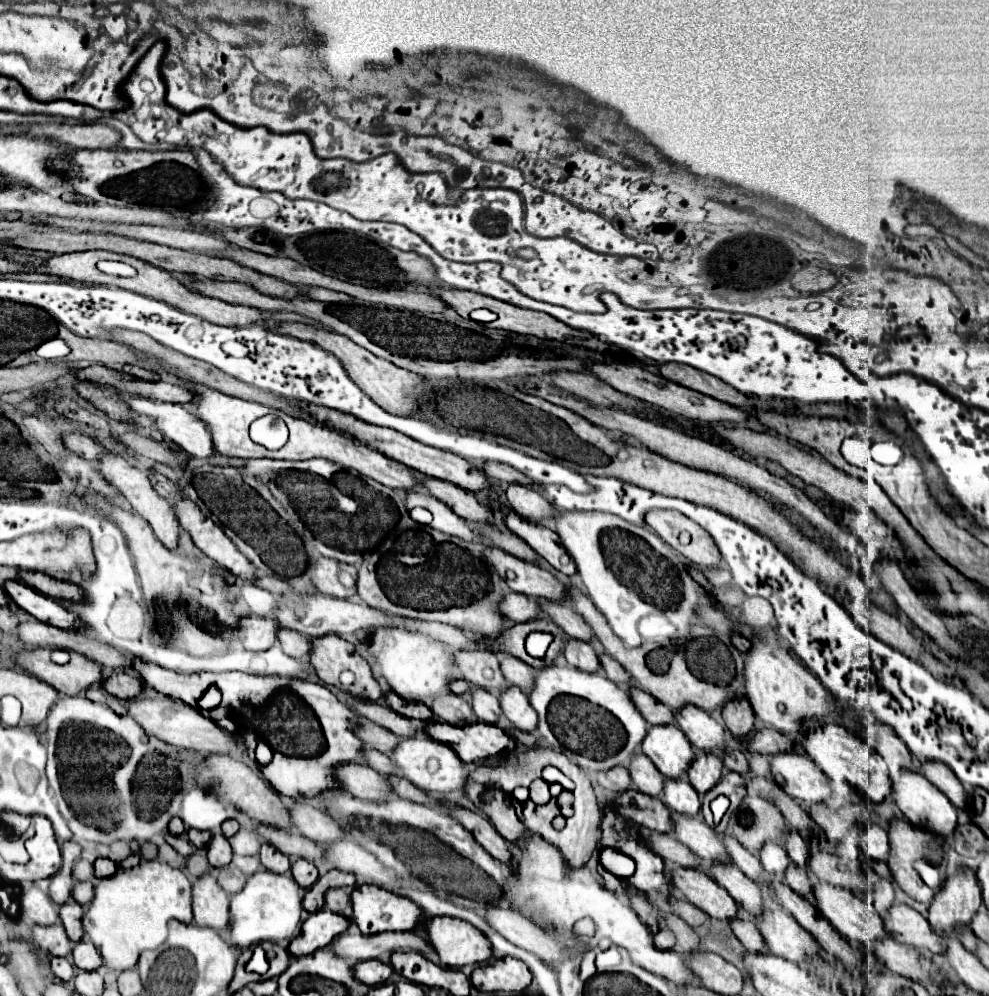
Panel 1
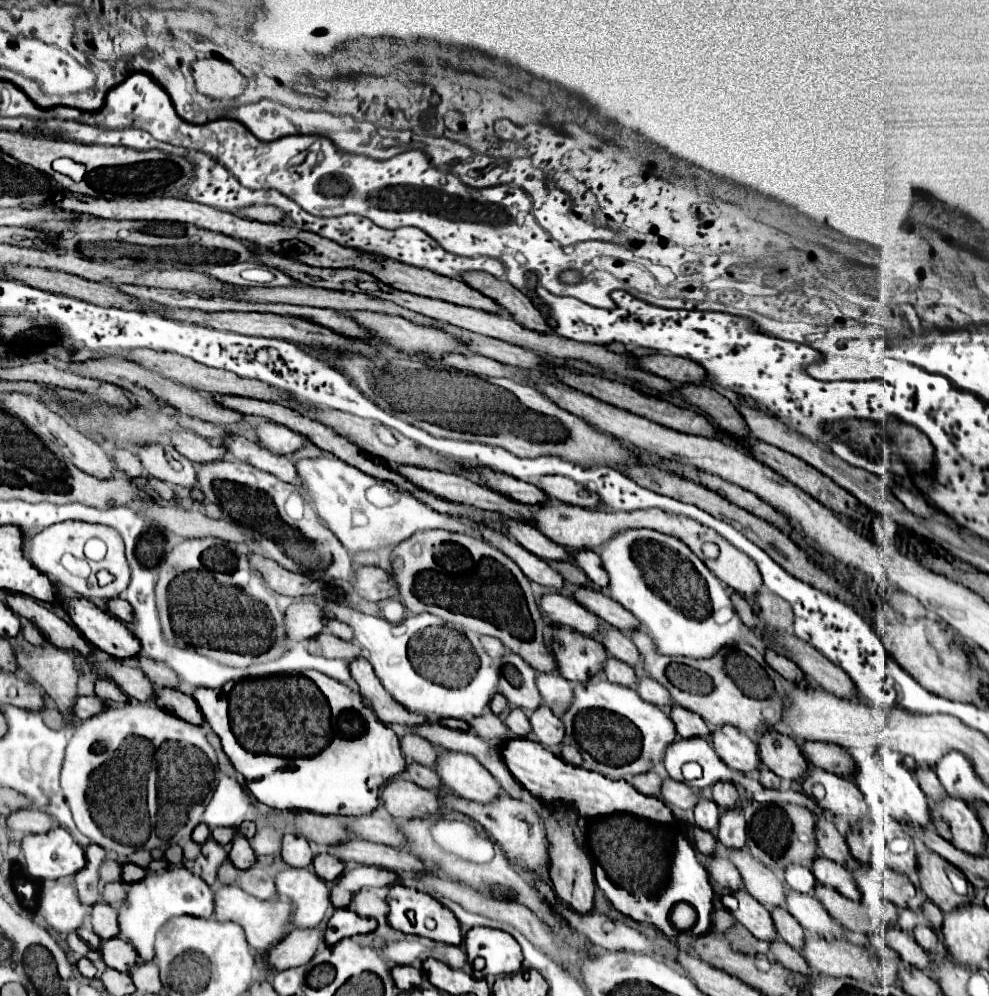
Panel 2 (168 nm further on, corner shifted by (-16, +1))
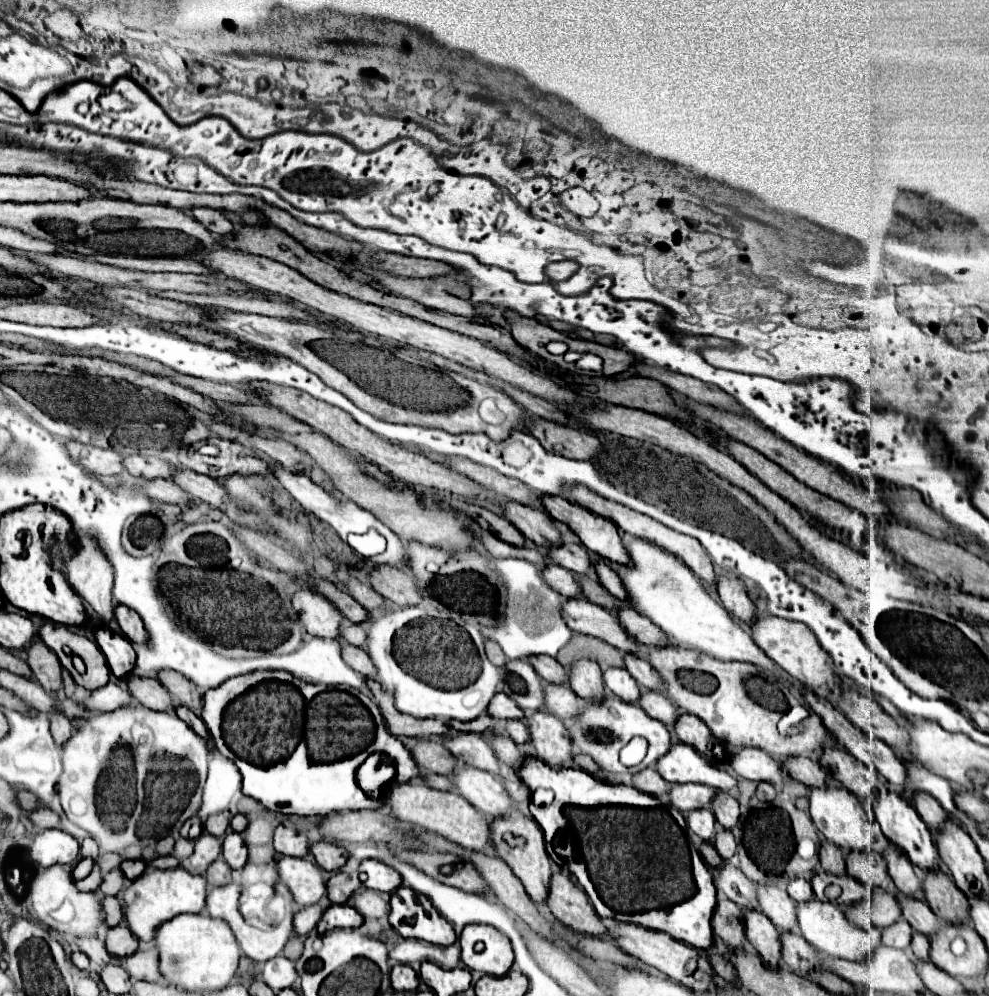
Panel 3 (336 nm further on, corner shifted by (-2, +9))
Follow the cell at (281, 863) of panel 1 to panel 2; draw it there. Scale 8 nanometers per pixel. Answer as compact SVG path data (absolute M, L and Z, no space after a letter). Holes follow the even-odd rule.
M286 835L282 845L282 859L292 867L308 867L314 859L314 851L304 837Z

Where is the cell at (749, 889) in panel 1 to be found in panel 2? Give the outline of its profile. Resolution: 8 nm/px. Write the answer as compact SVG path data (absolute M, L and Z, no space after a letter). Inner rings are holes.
M772 909L772 919L774 919L774 925L778 929L780 939L784 939L796 951L802 951L802 947L804 947L804 929L800 927L800 923L786 909Z

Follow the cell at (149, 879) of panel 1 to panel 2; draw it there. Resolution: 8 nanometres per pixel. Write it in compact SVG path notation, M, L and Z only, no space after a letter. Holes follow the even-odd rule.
M174 865L160 873L148 873L142 881L128 885L126 907L118 911L120 937L132 943L140 959L150 961L154 957L154 939L162 925L178 915L210 917L214 911L214 893L212 889L196 875L192 875L184 865Z

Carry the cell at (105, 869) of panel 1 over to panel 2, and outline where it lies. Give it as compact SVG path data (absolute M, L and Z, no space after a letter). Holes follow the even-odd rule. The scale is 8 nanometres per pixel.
M128 863L128 865L124 865L124 869L122 869L122 879L126 881L126 883L136 883L136 881L140 881L140 879L144 879L146 877L146 869L142 869L142 867L138 867L138 865L132 865L132 863Z

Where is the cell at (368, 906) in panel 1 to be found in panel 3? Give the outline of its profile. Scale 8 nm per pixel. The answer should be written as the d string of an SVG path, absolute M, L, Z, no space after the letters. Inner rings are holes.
M398 887L390 895L390 925L402 935L422 939L434 945L452 945L456 933L452 925L434 909L426 895Z

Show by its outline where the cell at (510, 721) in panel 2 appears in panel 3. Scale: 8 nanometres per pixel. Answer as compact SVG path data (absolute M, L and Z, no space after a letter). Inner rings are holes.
M508 719L506 721L506 731L508 731L508 735L516 741L516 743L524 743L524 741L528 741L528 727L520 721L520 719Z

